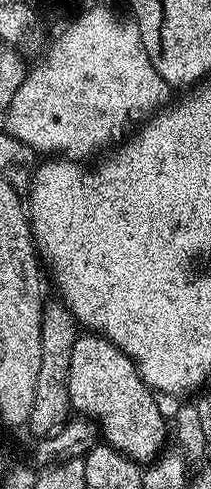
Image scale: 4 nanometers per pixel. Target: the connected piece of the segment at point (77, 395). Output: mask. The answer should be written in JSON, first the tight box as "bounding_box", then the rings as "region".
{"bounding_box":[67,332,166,463],"region":[[[91,332],[78,336],[71,351],[67,387],[70,406],[97,422],[100,436],[123,456],[136,463],[153,463],[166,448],[165,417],[157,406],[158,398],[141,377],[137,362],[114,341]]]}

